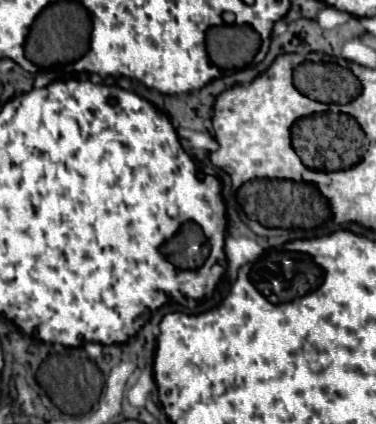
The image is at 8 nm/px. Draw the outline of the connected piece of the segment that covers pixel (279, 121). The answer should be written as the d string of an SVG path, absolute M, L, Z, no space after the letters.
M282 54L248 86L232 86L218 96L214 104L212 130L220 148L210 154L210 160L214 166L230 174L234 188L240 188L244 182L254 178L302 180L306 166L292 148L290 130L298 118L324 112L324 104L306 100L292 82L292 70L302 62L302 54Z

